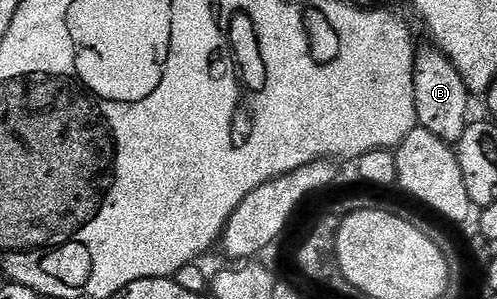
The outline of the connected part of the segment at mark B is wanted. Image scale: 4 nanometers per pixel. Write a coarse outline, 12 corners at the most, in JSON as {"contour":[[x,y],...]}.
{"contour":[[438,48],[415,55],[418,129],[458,144],[473,98]]}

